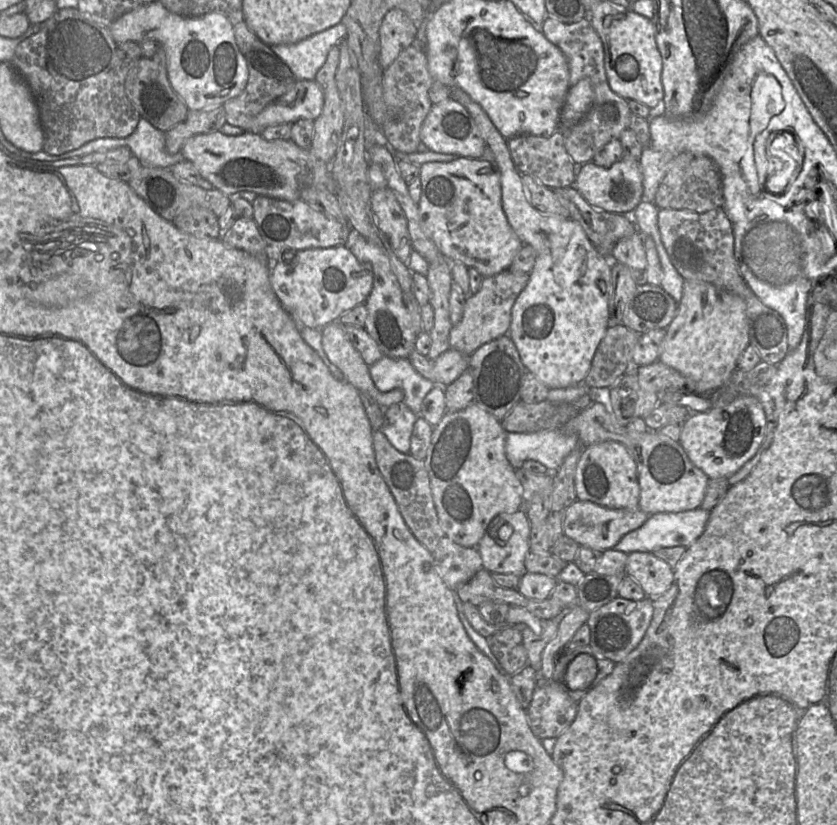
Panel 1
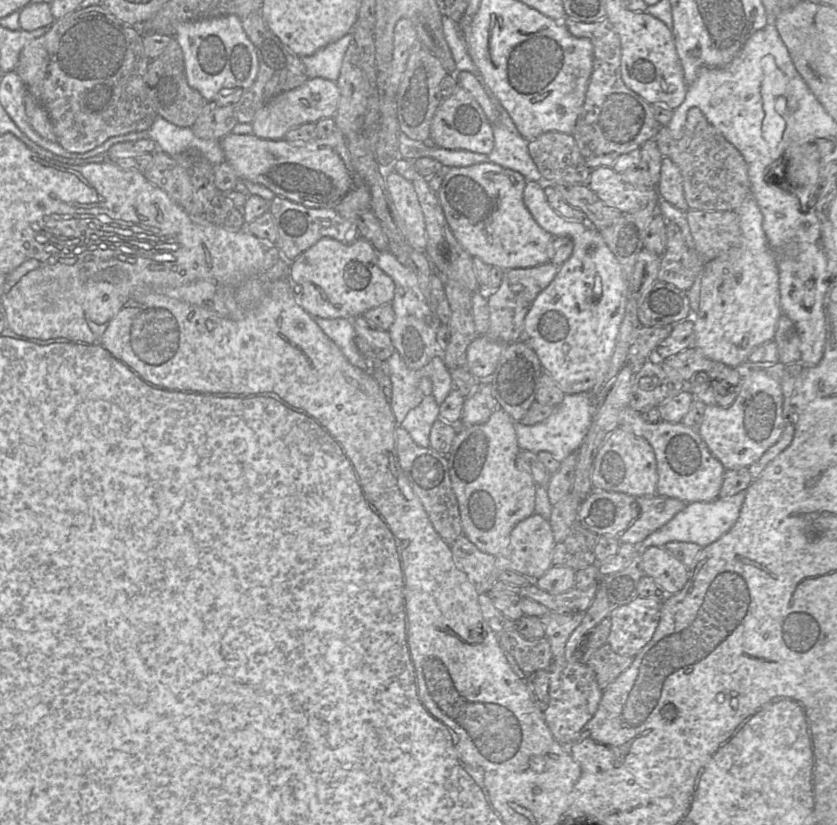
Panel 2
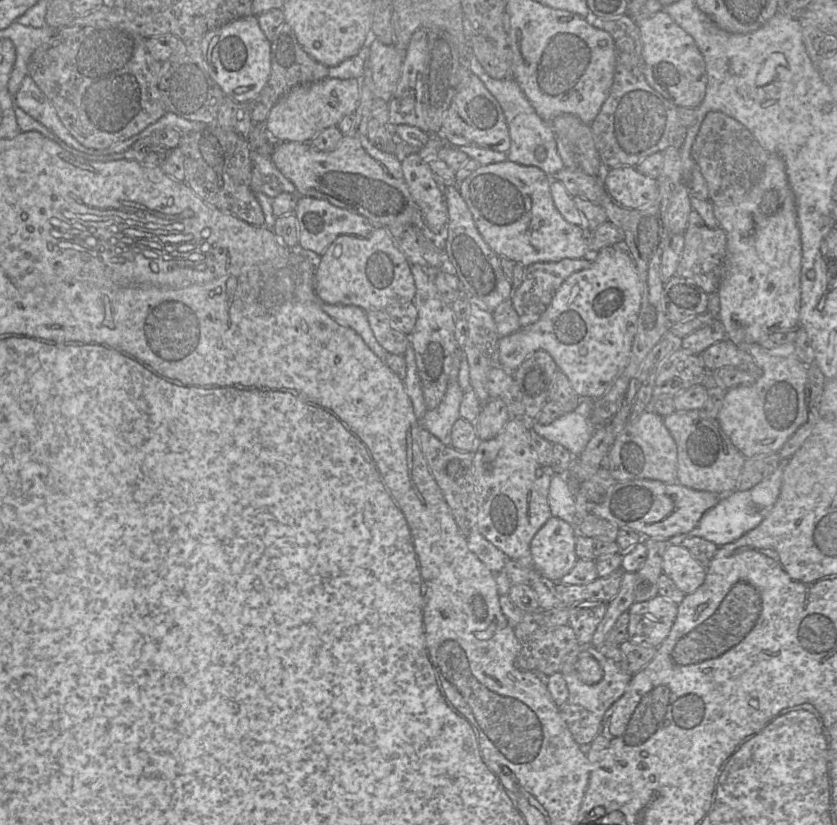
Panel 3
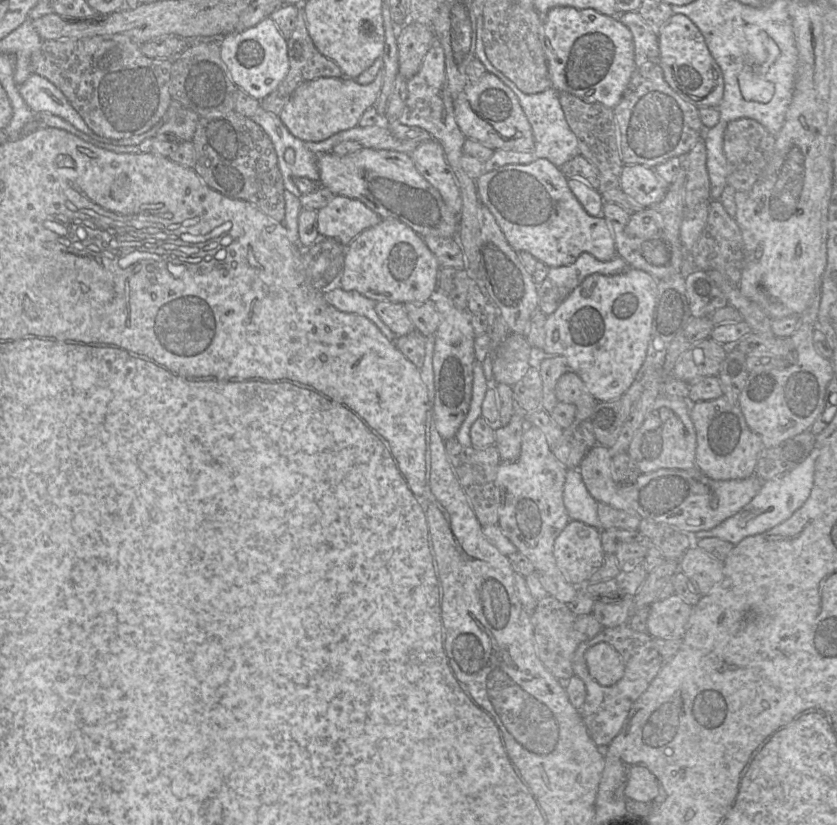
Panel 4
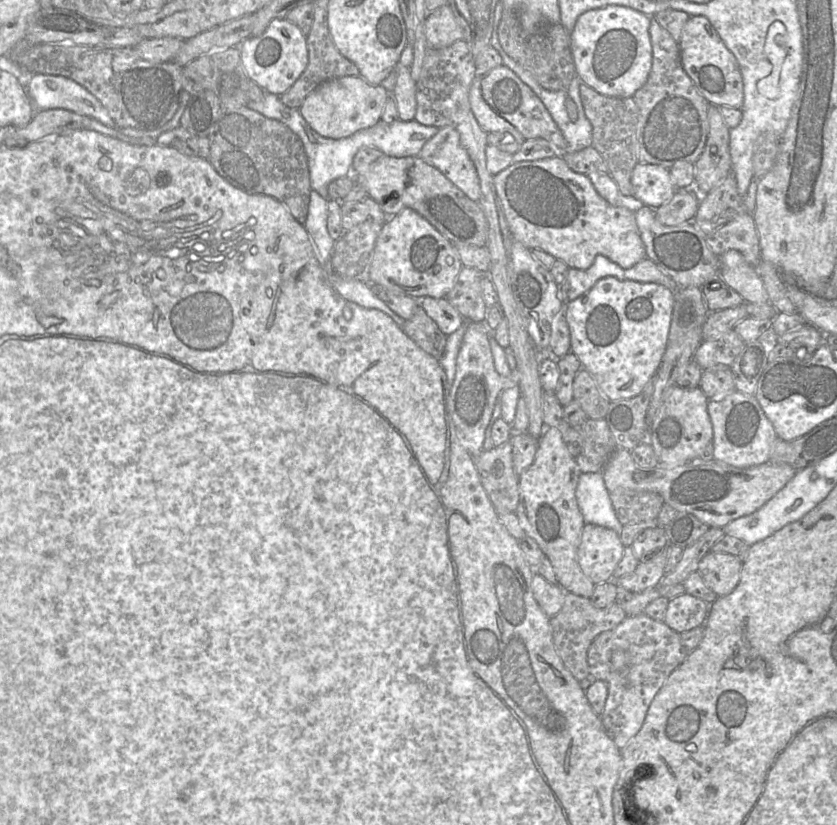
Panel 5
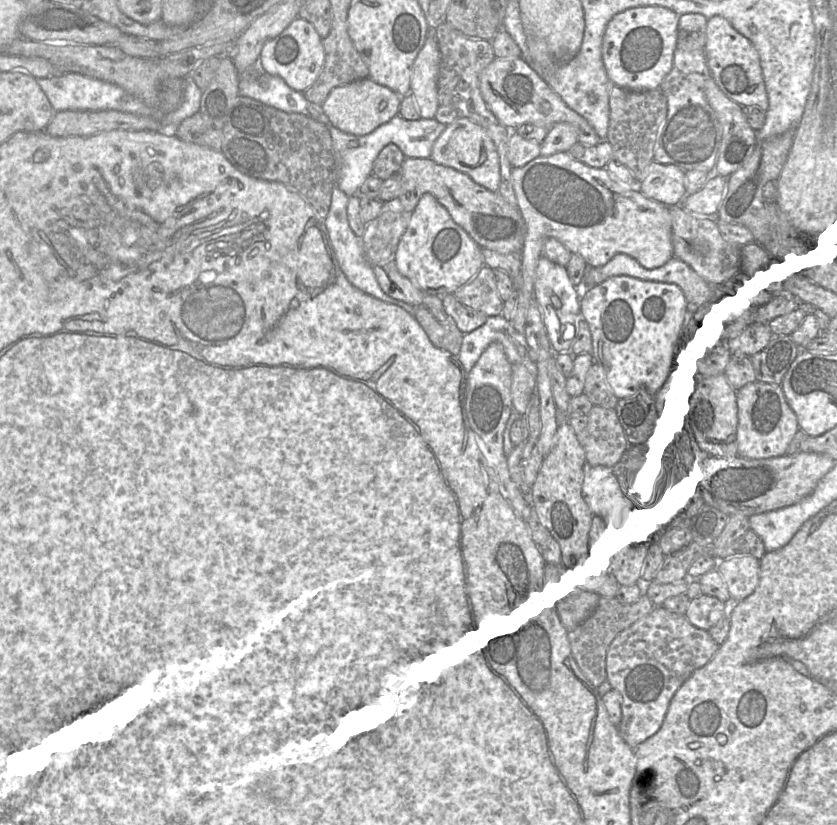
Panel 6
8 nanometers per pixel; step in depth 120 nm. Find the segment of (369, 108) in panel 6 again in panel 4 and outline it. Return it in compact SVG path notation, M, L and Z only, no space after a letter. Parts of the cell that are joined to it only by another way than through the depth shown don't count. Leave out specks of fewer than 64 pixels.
M346 77L307 81L296 88L279 117L290 133L304 142L326 140L359 125L363 113L375 103L380 82L380 78L375 78L369 84L359 84Z

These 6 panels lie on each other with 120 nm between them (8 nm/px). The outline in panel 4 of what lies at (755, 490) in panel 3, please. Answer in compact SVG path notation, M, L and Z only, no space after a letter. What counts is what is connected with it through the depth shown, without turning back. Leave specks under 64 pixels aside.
M813 453L792 470L764 481L758 494L738 513L712 529L694 533L694 537L716 537L736 545L748 536L762 533L784 522L808 499L814 482L816 458L817 453Z

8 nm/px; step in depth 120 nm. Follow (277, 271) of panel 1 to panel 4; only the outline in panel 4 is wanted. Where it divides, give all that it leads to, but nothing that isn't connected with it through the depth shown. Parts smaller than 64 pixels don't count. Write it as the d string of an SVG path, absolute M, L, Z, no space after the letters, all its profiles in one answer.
M381 219L374 227L362 232L347 244L342 272L337 287L356 291L375 302L423 303L431 299L438 288L441 267L421 235L406 224L394 219Z

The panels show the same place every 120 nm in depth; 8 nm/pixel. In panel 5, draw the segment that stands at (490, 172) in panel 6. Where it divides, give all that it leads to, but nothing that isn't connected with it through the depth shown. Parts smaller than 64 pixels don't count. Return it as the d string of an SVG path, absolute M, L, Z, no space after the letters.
M445 126L439 128L422 147L419 158L437 168L470 199L480 198L480 180L468 152L461 145L458 131Z

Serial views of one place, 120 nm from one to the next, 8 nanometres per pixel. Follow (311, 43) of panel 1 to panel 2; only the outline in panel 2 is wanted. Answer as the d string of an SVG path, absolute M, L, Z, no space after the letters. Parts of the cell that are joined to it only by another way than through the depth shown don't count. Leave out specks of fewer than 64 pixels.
M349 33L314 54L301 57L308 77L336 81L340 75L345 52L351 43L352 35Z

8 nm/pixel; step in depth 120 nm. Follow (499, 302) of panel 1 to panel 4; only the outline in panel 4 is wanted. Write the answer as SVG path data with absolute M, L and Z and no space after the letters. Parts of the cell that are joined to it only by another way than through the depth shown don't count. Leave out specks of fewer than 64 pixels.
M583 253L570 265L550 267L545 279L537 284L539 308L548 316L555 312L588 276L617 275L628 267L628 263L618 256L609 261L600 261L588 253Z

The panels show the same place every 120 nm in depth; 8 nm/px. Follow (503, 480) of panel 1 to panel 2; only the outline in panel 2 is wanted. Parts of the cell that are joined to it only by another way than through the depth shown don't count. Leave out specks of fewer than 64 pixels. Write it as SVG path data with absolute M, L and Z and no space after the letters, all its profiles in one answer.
M499 409L483 424L462 424L448 452L449 475L460 512L462 536L494 557L508 549L514 527L535 513L537 485L520 465L516 423Z

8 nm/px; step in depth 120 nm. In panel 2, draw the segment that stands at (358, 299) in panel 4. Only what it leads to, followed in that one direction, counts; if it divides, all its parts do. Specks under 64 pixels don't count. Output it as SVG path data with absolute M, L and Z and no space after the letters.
M314 317L315 323L337 346L340 347L350 363L358 368L371 371L373 363L366 359L357 349L356 333L350 318L325 319Z

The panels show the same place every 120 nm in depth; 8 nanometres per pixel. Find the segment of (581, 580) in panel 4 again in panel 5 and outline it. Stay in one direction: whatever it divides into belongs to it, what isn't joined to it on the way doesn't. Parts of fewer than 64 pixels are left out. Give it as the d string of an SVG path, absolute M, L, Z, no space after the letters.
M586 523L577 549L577 561L583 573L595 584L614 580L614 572L621 561L625 546L619 534L611 529Z

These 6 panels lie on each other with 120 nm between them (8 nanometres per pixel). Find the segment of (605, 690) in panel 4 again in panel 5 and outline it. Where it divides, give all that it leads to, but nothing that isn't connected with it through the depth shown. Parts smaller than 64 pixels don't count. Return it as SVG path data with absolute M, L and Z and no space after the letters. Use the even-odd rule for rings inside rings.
M645 614L627 617L611 630L599 634L590 644L587 662L590 677L607 683L608 696L600 718L607 734L621 750L640 731L648 709L669 675L689 654L680 641L680 634L663 621ZM623 650L626 666L622 670L611 667L612 652Z

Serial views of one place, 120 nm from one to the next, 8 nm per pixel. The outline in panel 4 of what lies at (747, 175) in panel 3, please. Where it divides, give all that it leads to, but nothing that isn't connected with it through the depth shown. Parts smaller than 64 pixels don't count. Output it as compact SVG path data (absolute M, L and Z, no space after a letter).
M739 118L729 122L723 133L723 152L728 166L727 185L739 192L751 189L766 168L775 140L776 136L754 119Z

